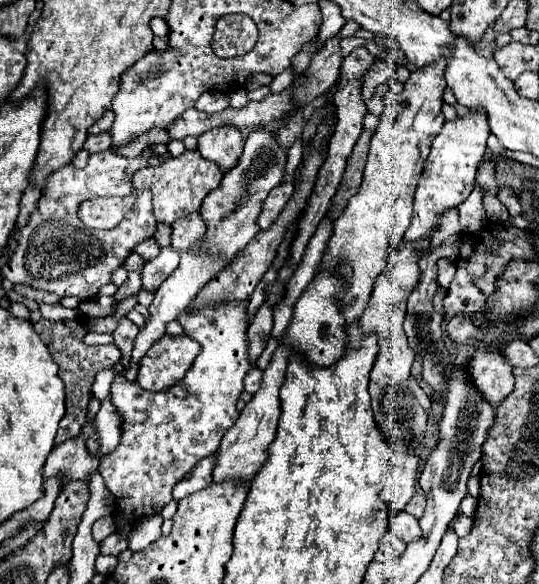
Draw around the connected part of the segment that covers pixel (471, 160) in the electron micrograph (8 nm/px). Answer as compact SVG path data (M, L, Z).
M471 112L465 118L455 118L443 124L441 132L433 140L431 154L425 162L425 170L421 174L421 180L415 192L415 210L413 210L411 226L407 228L403 242L411 242L427 236L435 228L437 216L441 212L445 212L447 208L459 206L471 194L477 166L485 154L487 136L489 136L489 126L483 112Z

